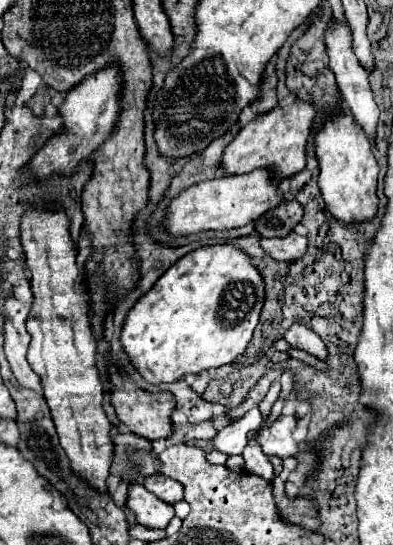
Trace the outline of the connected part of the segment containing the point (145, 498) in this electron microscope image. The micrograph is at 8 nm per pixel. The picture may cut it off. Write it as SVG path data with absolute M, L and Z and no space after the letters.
M132 485L128 507L136 513L138 523L148 529L166 529L168 521L174 517L174 505L154 497L144 485Z

